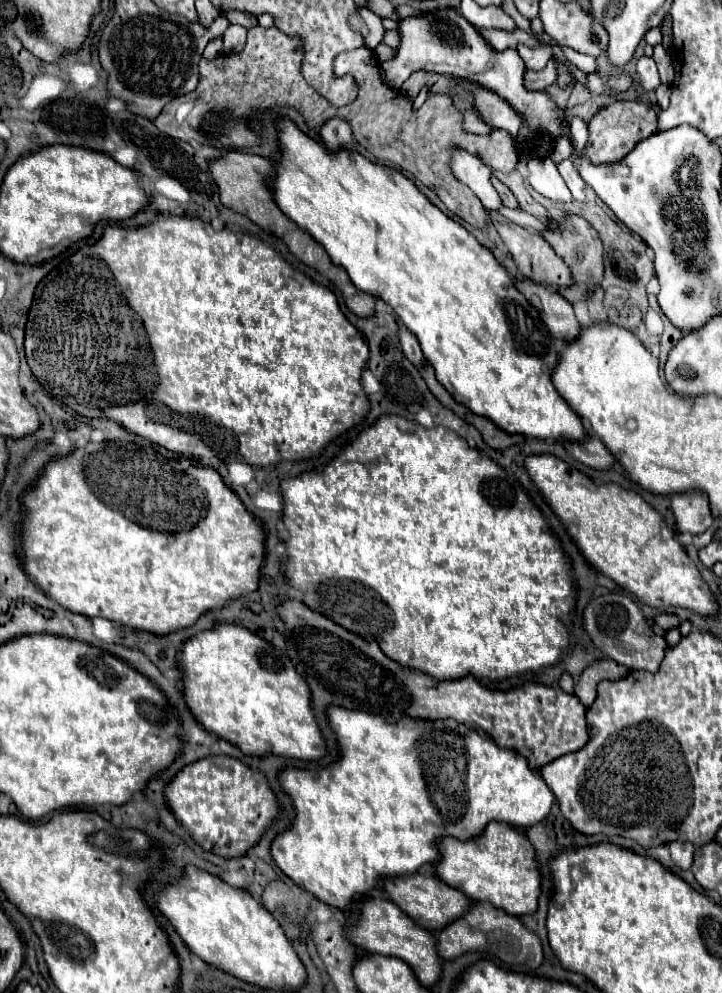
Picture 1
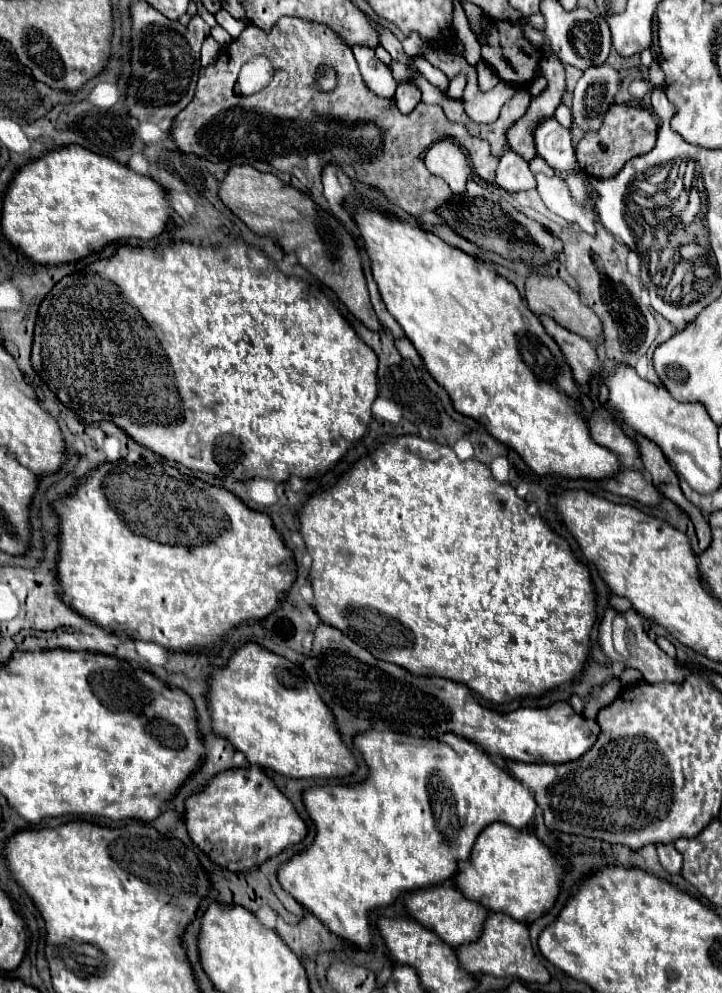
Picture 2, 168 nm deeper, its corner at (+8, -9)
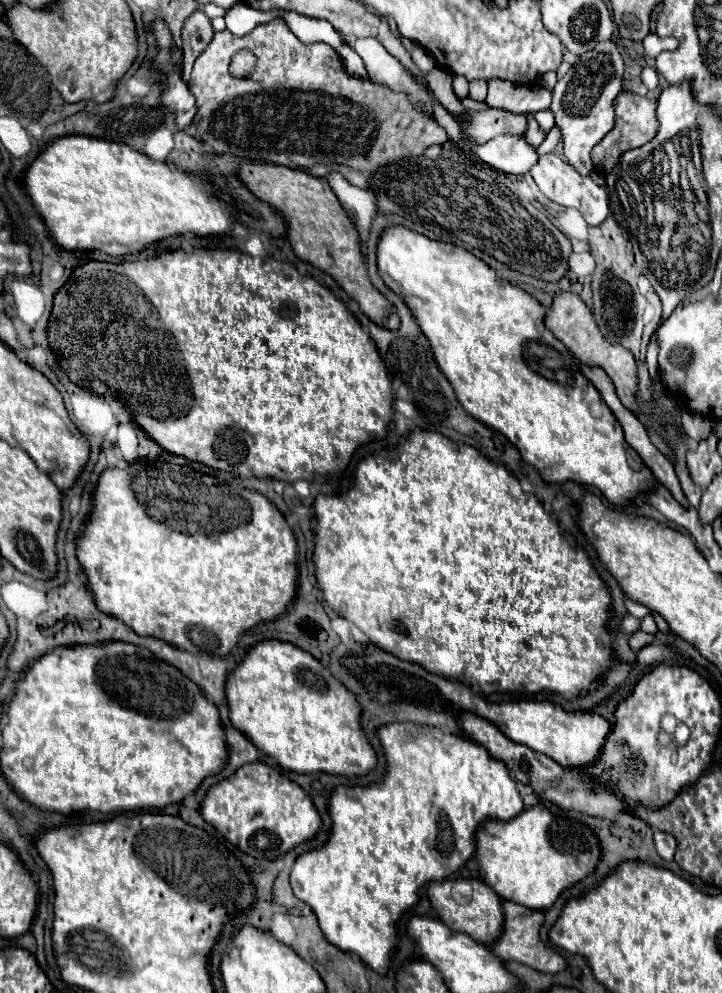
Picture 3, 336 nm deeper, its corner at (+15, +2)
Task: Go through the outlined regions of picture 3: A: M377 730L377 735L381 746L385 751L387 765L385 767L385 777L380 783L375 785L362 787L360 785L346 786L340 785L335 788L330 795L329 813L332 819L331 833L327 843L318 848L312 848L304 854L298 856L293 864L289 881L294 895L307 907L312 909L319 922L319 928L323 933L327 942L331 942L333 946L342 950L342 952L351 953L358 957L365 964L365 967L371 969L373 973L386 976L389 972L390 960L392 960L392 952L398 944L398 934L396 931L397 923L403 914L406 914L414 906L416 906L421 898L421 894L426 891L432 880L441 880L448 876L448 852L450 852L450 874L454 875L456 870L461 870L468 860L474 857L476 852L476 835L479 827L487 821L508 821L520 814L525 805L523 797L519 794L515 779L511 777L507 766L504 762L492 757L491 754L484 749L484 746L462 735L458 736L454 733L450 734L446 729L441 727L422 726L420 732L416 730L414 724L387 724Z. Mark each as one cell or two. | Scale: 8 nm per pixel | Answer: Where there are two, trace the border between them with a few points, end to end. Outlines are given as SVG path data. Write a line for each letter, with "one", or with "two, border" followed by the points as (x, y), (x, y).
A: one

